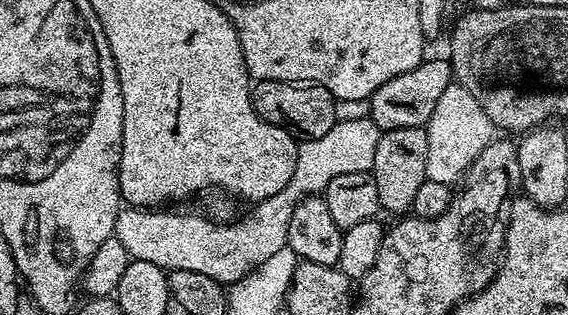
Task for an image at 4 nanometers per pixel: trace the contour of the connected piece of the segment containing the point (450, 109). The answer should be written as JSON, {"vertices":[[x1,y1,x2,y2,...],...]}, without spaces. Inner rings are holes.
{"vertices":[[456,83,443,91,443,96,439,98,439,103,435,103,435,111,431,111,431,119,424,128,427,135,427,178,435,183,447,183,450,187,456,186,464,178,475,159,479,159,483,147,487,147,495,137,495,126,491,119,487,119,487,111,479,107,479,99,475,99,471,91]]}

